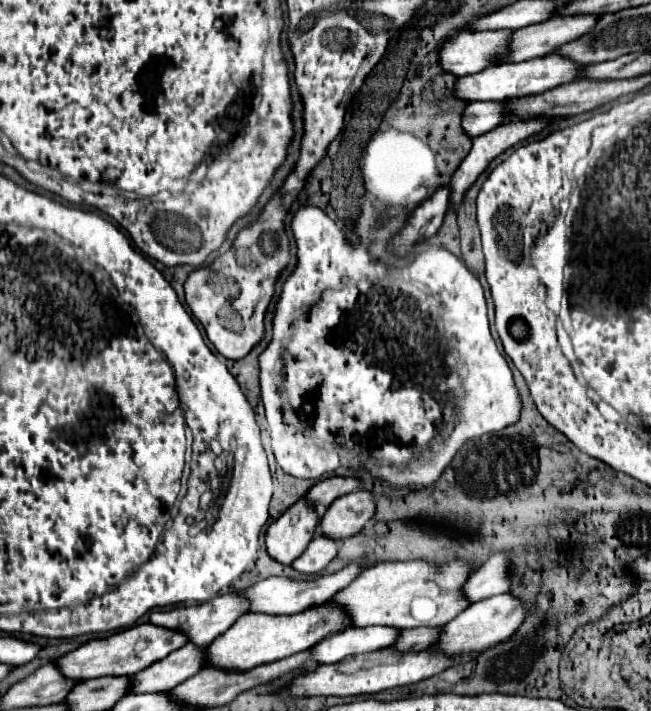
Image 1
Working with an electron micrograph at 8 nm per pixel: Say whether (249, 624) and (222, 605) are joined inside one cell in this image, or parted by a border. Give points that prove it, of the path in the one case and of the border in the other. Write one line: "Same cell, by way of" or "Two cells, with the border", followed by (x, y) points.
Two cells, with the border (207, 646), (230, 629), (240, 617), (250, 612)

